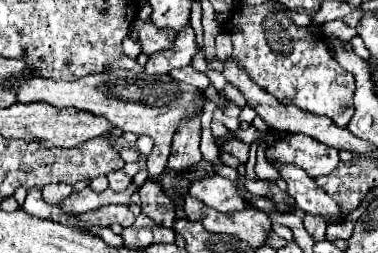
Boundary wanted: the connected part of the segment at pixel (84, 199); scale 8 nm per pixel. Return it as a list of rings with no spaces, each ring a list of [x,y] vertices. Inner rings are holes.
[[[136,182],[130,184],[130,190],[122,190],[122,192],[114,192],[114,190],[106,188],[100,194],[100,192],[94,192],[92,188],[86,188],[86,192],[74,192],[72,196],[68,196],[64,202],[60,202],[60,206],[66,212],[84,214],[94,208],[108,206],[108,204],[132,204],[132,194],[138,190],[140,190],[140,186]]]

